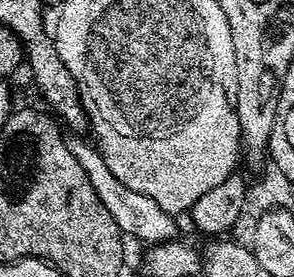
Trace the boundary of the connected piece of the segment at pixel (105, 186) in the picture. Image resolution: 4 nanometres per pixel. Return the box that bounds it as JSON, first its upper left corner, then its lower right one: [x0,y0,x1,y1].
[68,135,178,246]

